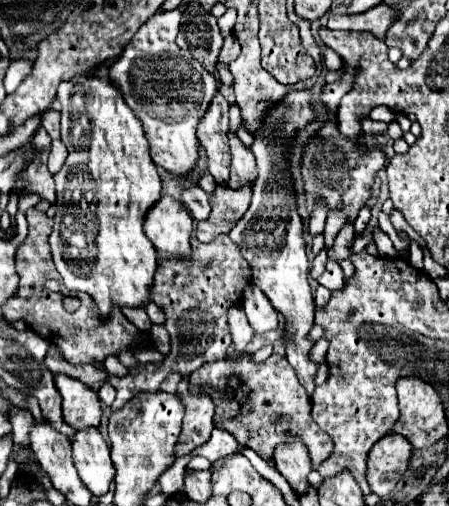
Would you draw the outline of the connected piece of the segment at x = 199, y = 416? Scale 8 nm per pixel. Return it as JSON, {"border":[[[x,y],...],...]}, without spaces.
{"border":[[[184,375],[182,382],[176,388],[176,394],[180,402],[186,408],[184,422],[182,422],[182,434],[175,446],[176,458],[190,454],[194,448],[202,446],[212,432],[212,416],[214,416],[214,404],[204,394],[190,394],[188,390],[188,375]]]}

